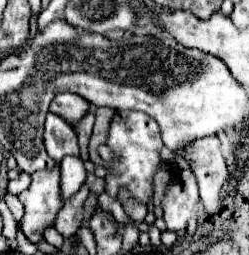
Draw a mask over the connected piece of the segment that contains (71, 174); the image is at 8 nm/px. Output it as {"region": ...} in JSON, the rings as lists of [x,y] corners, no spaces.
{"region":[[[66,156],[60,163],[62,167],[62,199],[70,199],[86,181],[87,171],[83,160],[76,156]]]}

